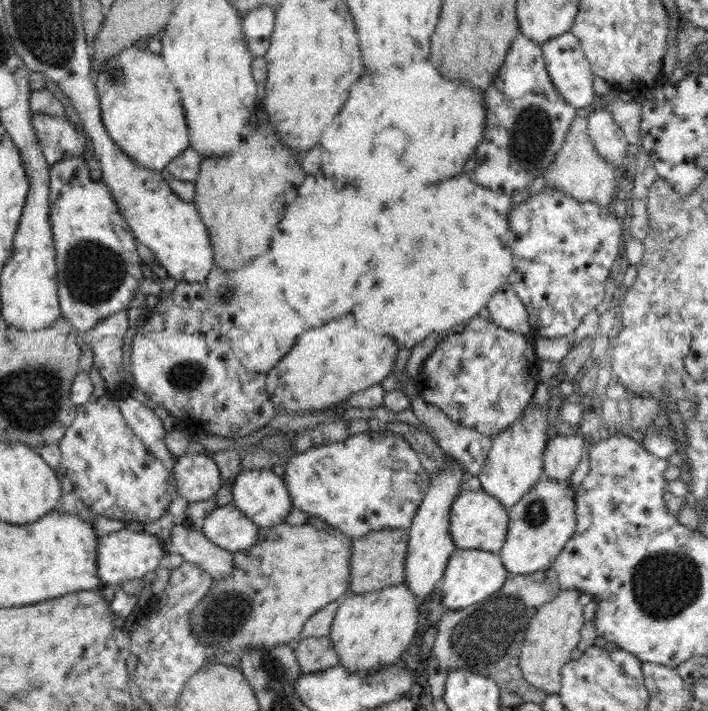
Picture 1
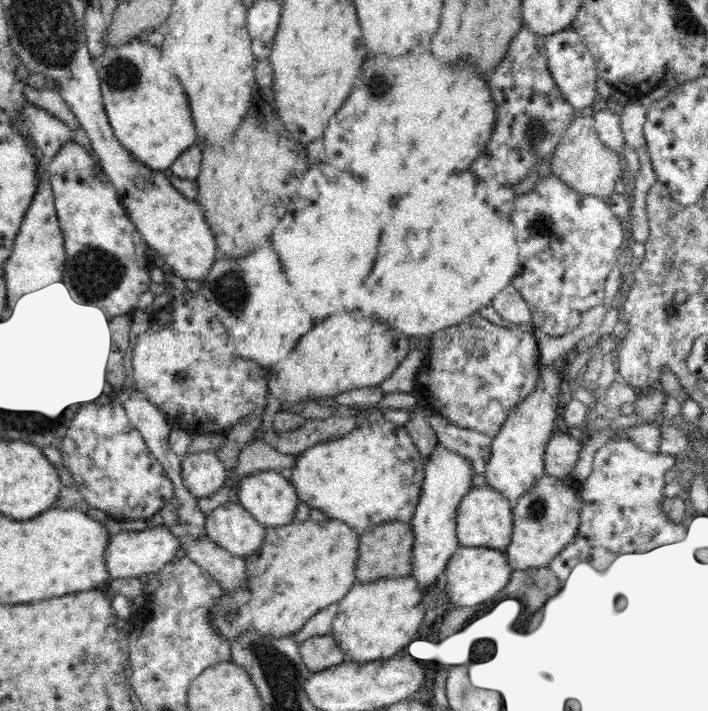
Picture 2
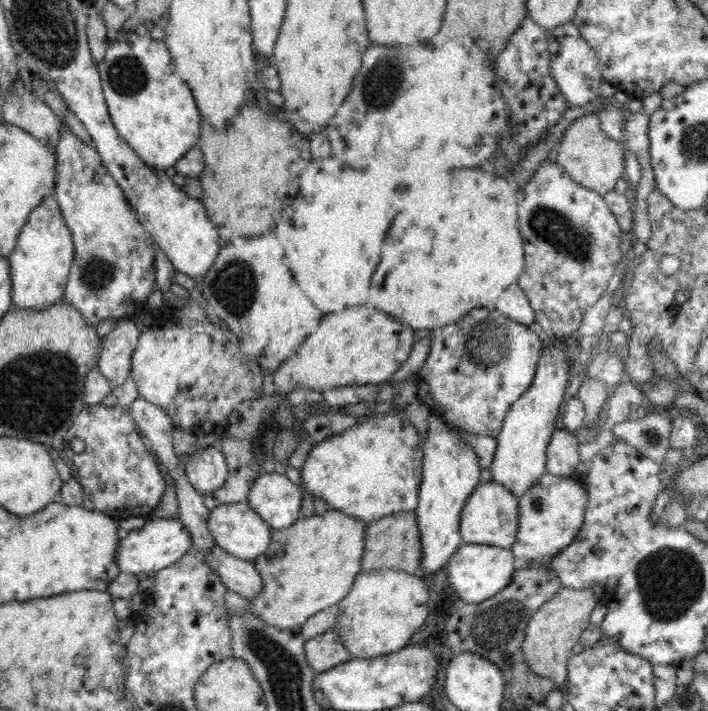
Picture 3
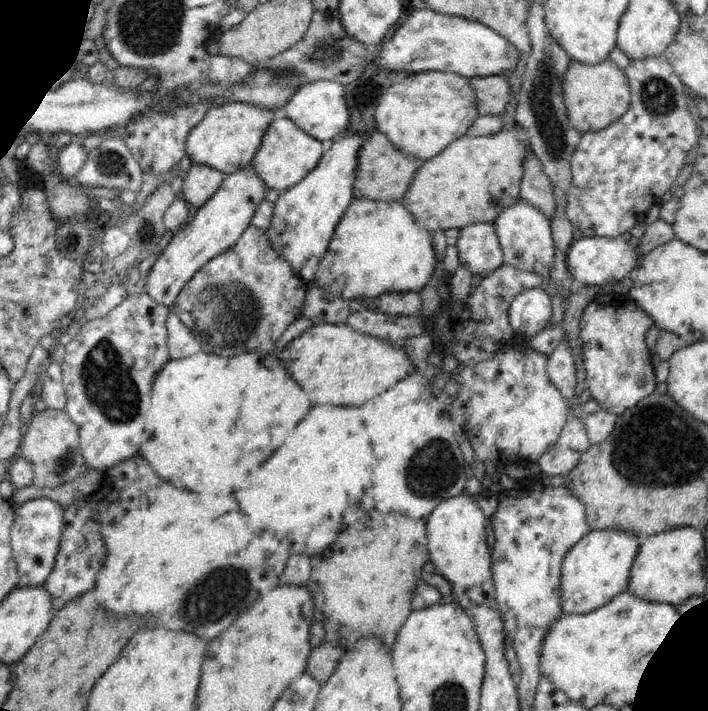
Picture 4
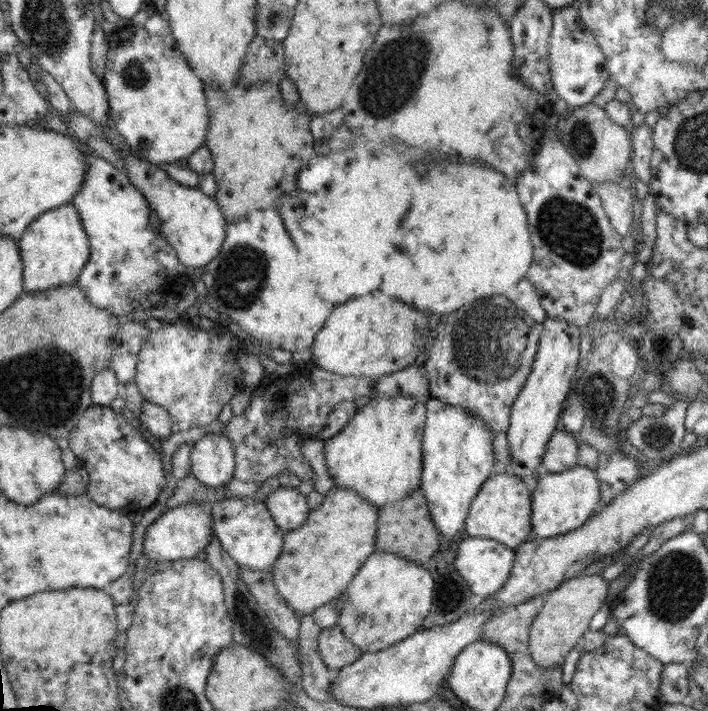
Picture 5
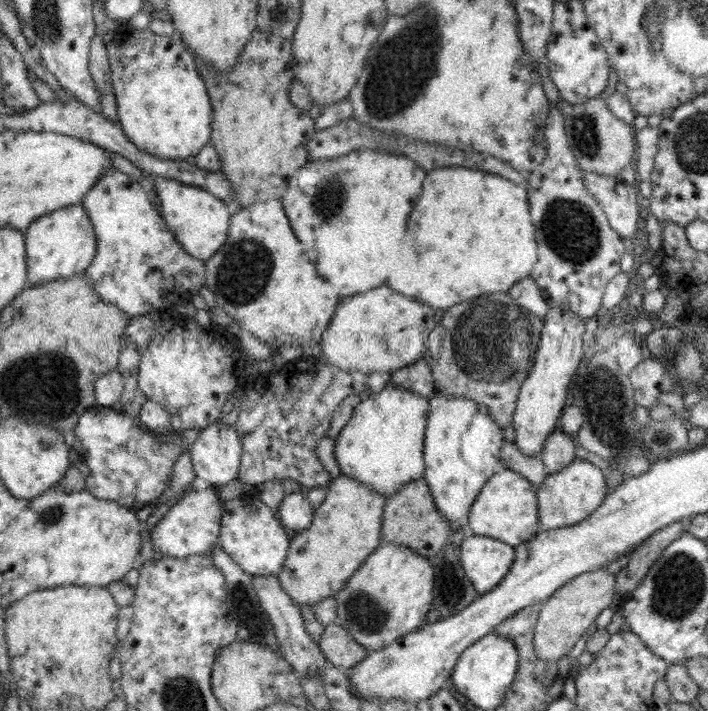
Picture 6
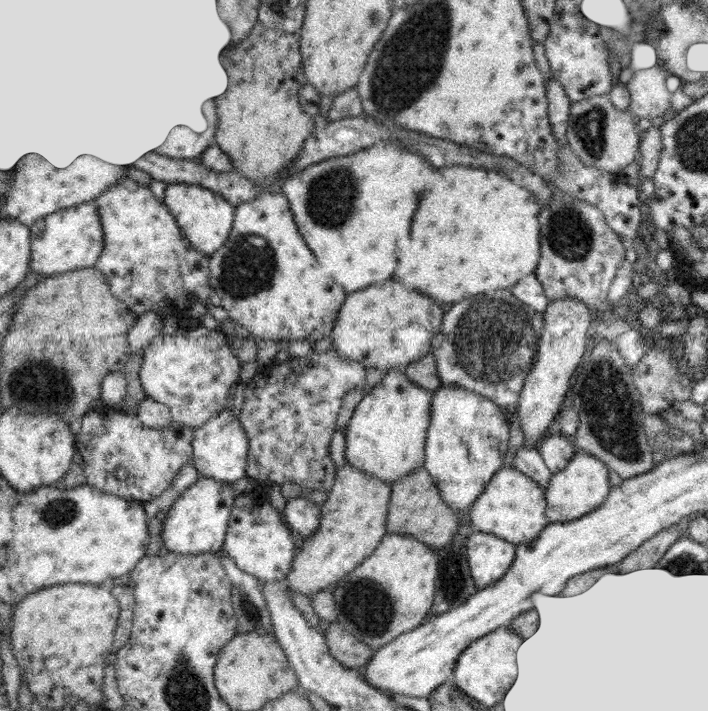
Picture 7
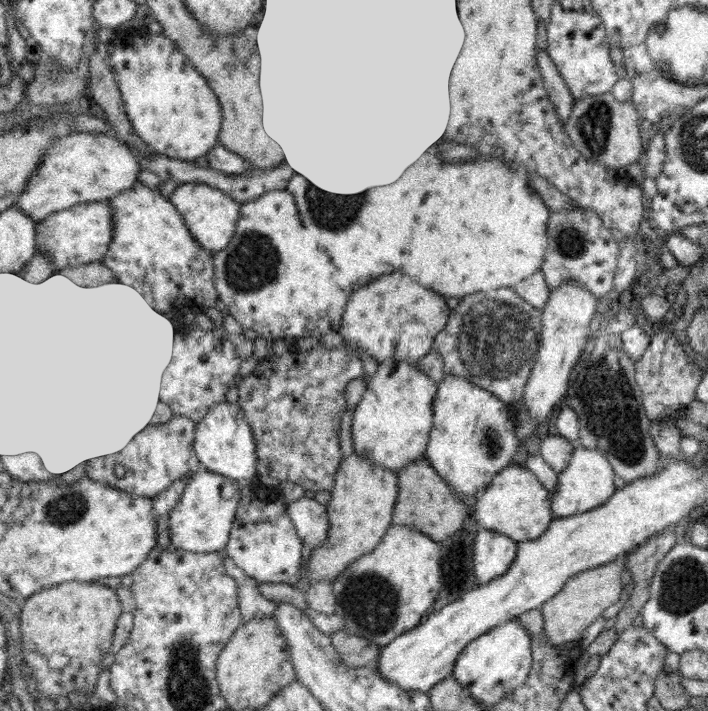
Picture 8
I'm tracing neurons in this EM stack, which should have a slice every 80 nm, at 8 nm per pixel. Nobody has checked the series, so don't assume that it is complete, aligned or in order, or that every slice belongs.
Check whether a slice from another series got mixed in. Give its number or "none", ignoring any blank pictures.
none

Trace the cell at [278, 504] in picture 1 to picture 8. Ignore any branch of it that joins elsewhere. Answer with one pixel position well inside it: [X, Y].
[309, 516]

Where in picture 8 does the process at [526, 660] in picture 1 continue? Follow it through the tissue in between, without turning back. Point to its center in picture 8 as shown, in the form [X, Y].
[577, 606]

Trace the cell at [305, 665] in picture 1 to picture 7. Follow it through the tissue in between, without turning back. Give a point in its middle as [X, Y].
[351, 652]

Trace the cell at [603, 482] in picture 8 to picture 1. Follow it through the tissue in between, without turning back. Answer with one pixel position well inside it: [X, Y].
[540, 525]

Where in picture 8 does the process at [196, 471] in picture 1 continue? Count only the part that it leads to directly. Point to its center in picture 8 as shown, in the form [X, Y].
[225, 444]

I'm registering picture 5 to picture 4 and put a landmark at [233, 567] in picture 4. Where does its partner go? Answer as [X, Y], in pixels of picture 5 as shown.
[382, 114]

